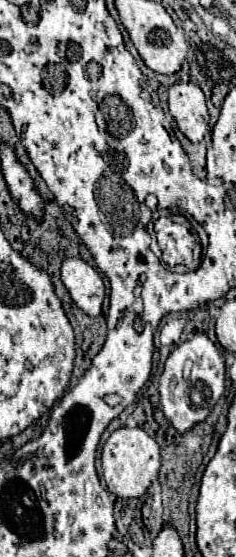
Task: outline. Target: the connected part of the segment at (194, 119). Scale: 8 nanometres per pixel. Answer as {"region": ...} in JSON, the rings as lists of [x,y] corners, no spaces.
{"region":[[[191,81],[175,83],[169,89],[169,113],[191,143],[199,143],[209,131],[209,113],[203,91]]]}

